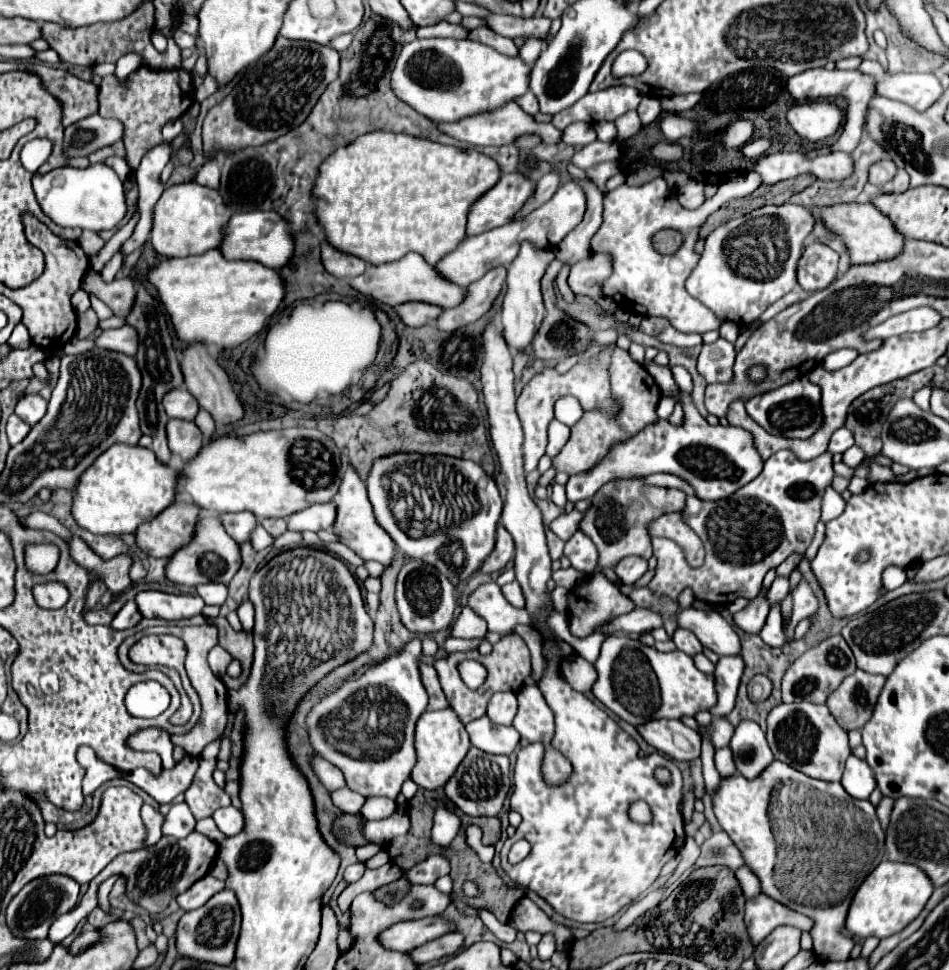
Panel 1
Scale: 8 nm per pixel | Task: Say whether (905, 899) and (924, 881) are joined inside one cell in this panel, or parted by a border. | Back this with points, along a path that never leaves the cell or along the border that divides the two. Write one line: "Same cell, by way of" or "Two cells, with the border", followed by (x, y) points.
Same cell, by way of (913, 890)

